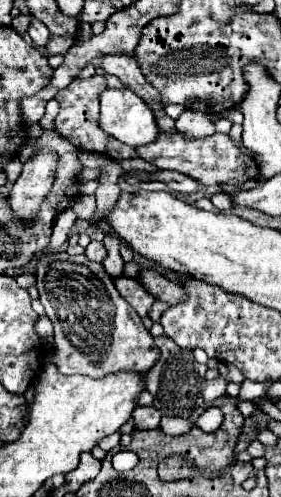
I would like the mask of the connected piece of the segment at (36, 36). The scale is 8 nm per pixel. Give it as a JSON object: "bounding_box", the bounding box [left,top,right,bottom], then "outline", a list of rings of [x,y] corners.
{"bounding_box":[29,17,49,47],"outline":[[[33,17],[33,23],[31,23],[31,27],[29,27],[29,37],[31,37],[31,41],[35,43],[35,47],[45,47],[47,45],[47,41],[49,41],[49,29],[39,21],[39,19],[35,19]]]}

